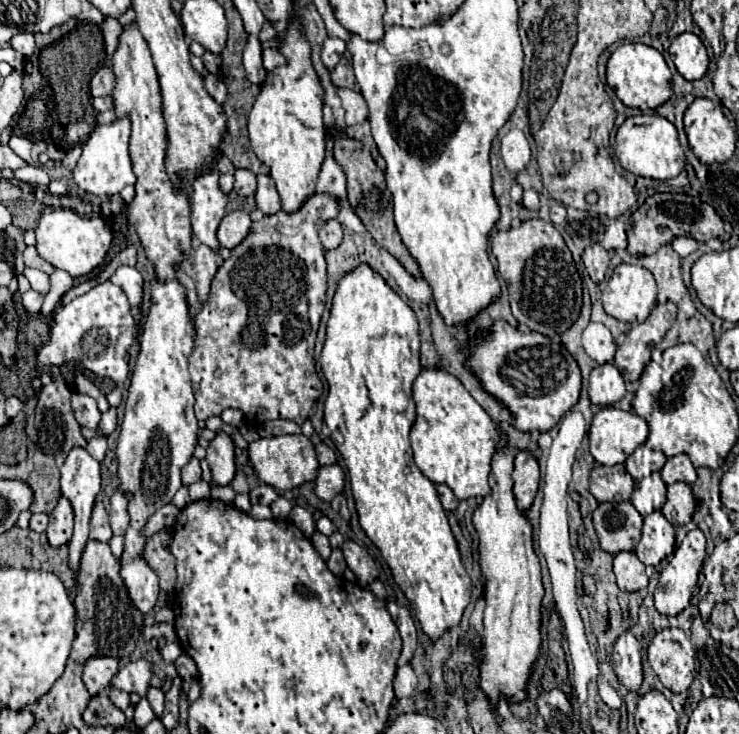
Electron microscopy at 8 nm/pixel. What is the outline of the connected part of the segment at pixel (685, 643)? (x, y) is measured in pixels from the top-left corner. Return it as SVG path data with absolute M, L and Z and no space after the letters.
M662 629L648 645L648 663L666 689L684 693L694 679L696 651L682 629Z

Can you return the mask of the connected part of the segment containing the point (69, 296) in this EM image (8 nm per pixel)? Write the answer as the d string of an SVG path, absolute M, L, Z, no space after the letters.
M89 279L78 286L72 287L70 290L66 291L64 295L62 295L62 305L66 305L66 303L69 303L76 297L83 295L84 293L87 293L92 287L96 286L96 282L94 279Z

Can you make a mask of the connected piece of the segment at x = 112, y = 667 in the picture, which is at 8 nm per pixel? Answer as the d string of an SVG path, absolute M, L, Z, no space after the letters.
M110 657L86 659L86 667L82 669L82 681L84 681L86 689L90 691L90 695L98 695L108 687L108 683L116 671L118 671L116 659L110 659Z

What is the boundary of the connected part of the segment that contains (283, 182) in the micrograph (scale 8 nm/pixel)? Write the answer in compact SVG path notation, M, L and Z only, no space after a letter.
M294 13L288 19L286 29L276 33L276 39L280 41L276 51L286 59L286 65L276 67L266 75L262 91L248 115L248 131L254 153L270 167L270 175L276 181L282 199L282 209L292 213L316 191L318 173L324 161L324 89L310 59L310 41Z

